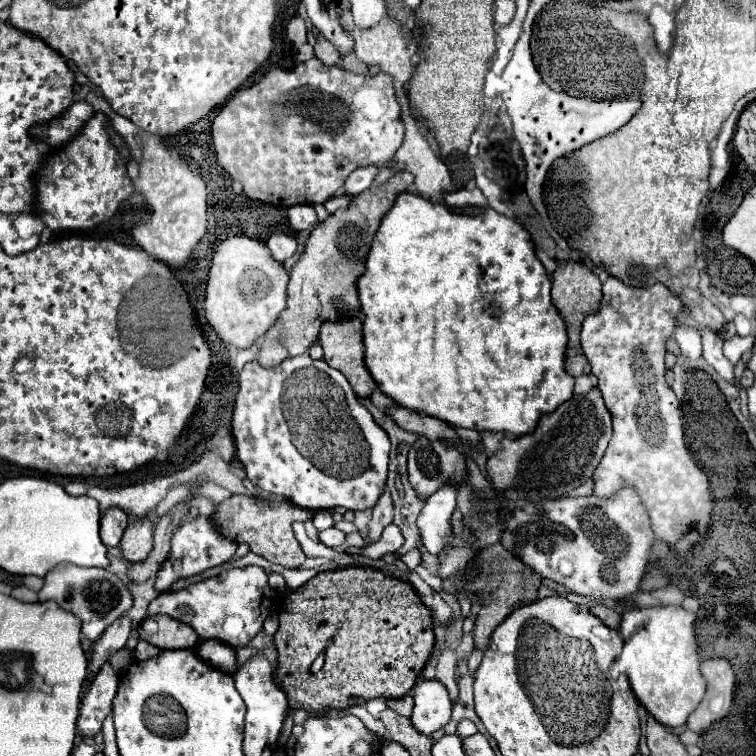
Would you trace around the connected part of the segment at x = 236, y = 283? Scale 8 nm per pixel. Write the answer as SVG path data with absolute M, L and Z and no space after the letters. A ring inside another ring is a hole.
M231 236L219 244L207 280L205 318L219 340L235 348L251 348L285 308L287 272L273 260L269 248L247 236Z

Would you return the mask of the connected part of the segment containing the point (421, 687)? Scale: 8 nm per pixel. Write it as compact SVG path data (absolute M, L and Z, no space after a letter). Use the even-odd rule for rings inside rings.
M419 680L415 690L415 708L411 714L411 724L421 734L433 734L441 730L451 720L451 700L443 684L435 680Z

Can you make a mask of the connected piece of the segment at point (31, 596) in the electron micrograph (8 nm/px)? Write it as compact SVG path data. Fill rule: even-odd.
M17 586L17 588L13 588L11 596L17 598L17 600L21 600L21 602L31 602L31 604L37 602L37 592L33 592L33 590L25 588L25 586Z

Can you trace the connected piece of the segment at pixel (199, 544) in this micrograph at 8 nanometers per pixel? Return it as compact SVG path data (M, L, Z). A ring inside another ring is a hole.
M195 518L187 524L183 524L181 528L177 528L177 532L173 534L171 538L171 552L169 552L169 560L165 560L163 568L159 570L157 574L157 580L155 580L155 590L159 594L163 592L169 592L171 586L179 580L179 578L189 578L189 576L195 576L197 572L205 572L207 568L213 568L213 566L219 566L223 562L227 562L237 550L237 544L225 540L221 534L215 532L213 524L209 522L209 518ZM171 558L179 560L179 568L175 568L171 564Z

